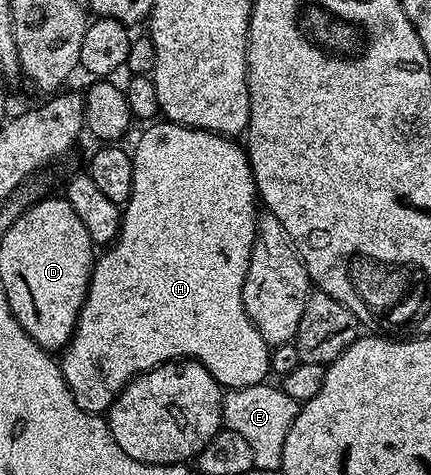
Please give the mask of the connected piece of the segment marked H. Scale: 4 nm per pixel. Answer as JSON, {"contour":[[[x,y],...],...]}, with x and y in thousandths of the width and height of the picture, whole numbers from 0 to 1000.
{"contour":[[[353,259],[325,288],[316,314],[306,322],[311,343],[311,402],[302,411],[297,429],[283,440],[283,480],[269,505],[239,526],[241,533],[220,543],[213,560],[213,594],[204,600],[204,621],[195,627],[195,642],[186,651],[186,667],[176,676],[176,693],[167,699],[167,714],[158,720],[137,754],[135,766],[148,785],[148,802],[176,844],[176,855],[216,874],[239,872],[269,842],[269,829],[316,792],[376,768],[383,760],[411,756],[443,756],[464,760],[497,789],[501,804],[522,821],[559,819],[582,811],[601,811],[624,792],[622,747],[626,728],[608,714],[599,688],[571,663],[561,613],[571,596],[571,579],[585,543],[585,522],[594,509],[594,469],[599,463],[599,408],[594,379],[585,366],[585,347],[564,303],[555,295],[515,280],[492,280],[483,272],[445,272],[436,263],[406,259]]]}

